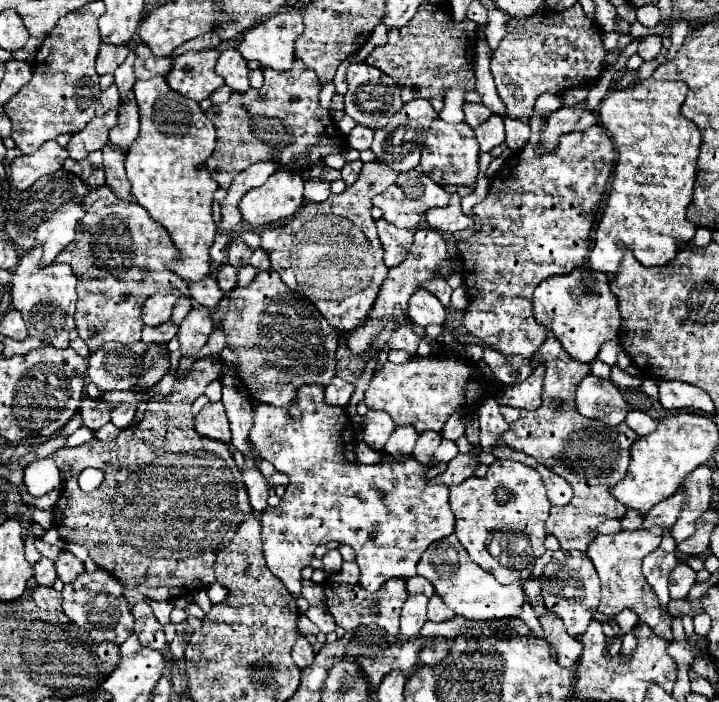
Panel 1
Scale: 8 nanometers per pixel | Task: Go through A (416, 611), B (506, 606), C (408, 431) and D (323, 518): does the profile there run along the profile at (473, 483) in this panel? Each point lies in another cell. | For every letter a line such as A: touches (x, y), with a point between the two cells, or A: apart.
A: apart
B: touches (482, 566)
C: apart
D: touches (451, 510)

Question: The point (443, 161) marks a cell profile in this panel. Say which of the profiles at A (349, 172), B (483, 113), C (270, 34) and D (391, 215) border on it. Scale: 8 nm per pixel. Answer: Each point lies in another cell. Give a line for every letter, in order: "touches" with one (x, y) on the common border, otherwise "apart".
A: apart
B: touches (468, 125)
C: apart
D: touches (429, 177)

